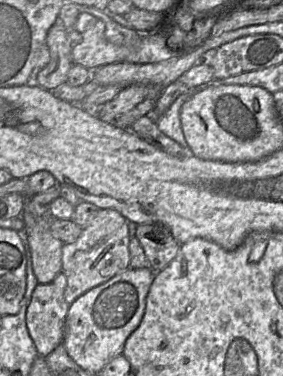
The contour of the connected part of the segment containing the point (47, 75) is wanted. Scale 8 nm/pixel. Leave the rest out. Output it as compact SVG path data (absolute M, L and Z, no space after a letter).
M58 20L48 32L46 45L50 52L50 60L37 73L36 80L38 86L52 91L67 82L68 73L73 66L72 43L66 34L63 24Z

